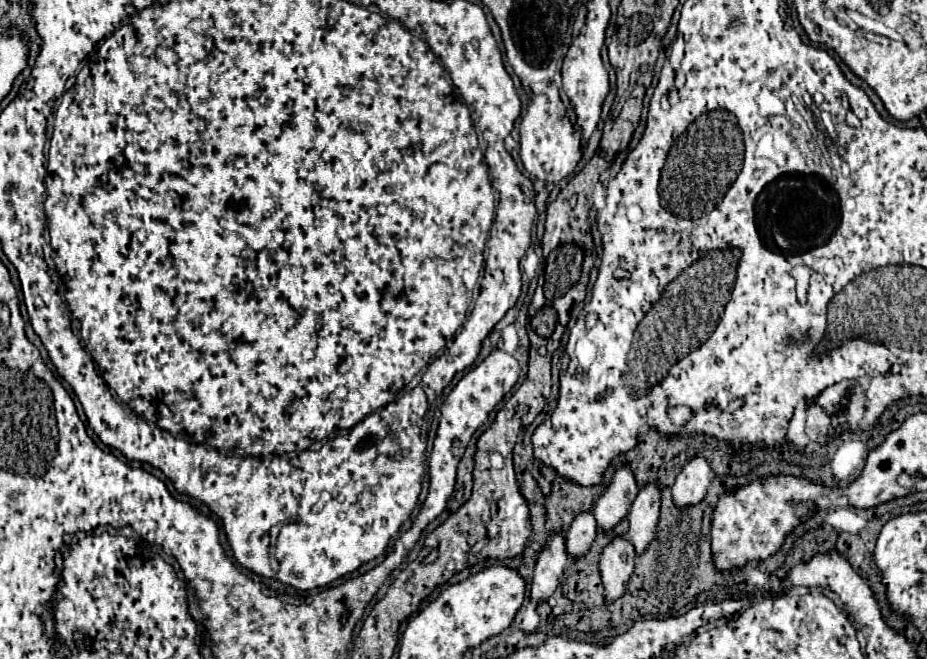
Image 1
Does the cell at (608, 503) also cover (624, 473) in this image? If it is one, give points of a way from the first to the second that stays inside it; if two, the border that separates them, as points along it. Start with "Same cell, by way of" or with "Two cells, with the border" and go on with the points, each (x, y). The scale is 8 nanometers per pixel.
Same cell, by way of (618, 488)

